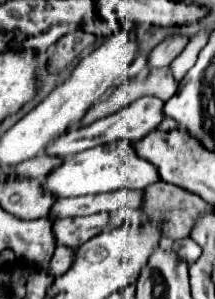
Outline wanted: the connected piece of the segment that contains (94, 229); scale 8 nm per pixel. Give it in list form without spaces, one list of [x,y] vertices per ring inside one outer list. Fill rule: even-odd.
[[[107,214],[55,220],[53,222],[53,232],[55,232],[57,244],[81,246],[85,240],[97,236],[101,232],[101,228],[105,226],[105,222],[107,222]]]

